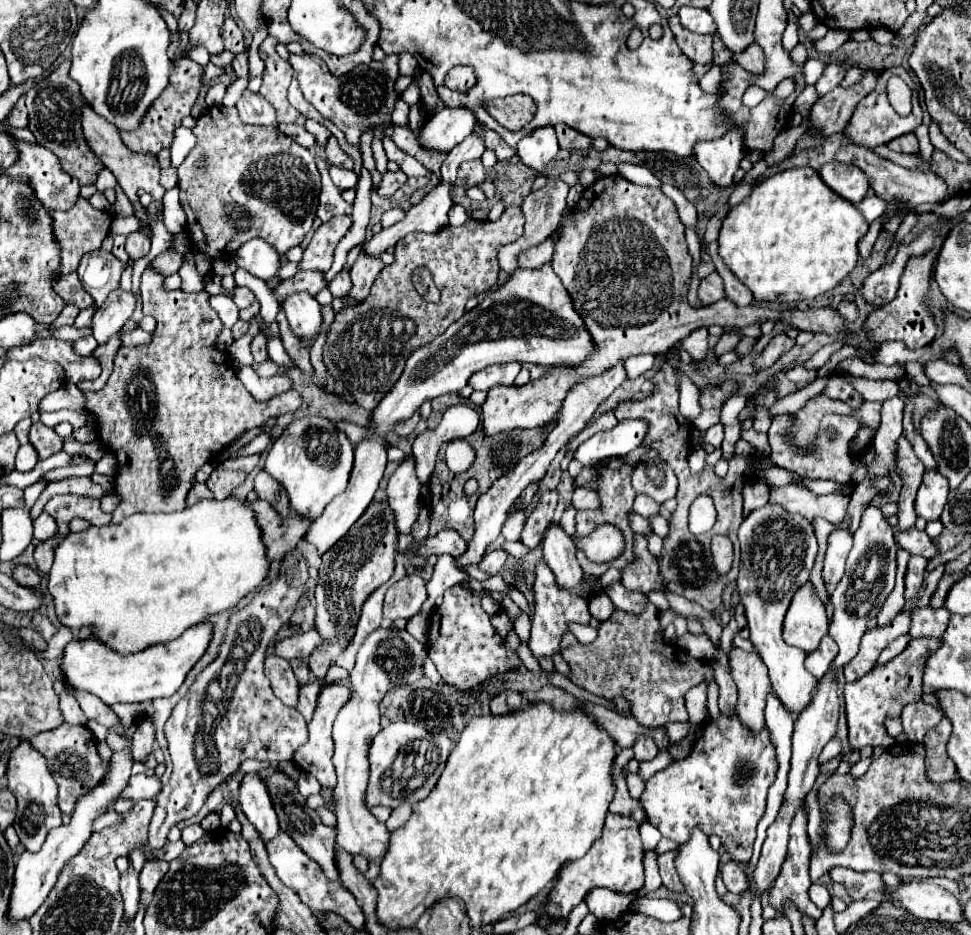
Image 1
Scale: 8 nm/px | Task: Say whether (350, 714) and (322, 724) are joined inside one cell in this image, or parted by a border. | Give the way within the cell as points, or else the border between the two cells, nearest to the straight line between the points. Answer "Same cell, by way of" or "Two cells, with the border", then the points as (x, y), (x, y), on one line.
Two cells, with the border (334, 788), (338, 783), (338, 777), (333, 763), (333, 725), (335, 719), (337, 718), (338, 712), (350, 701), (350, 698), (353, 696), (352, 689)

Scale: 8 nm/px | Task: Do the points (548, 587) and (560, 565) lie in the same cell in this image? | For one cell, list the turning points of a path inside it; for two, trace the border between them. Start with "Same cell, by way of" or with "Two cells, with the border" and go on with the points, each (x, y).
Two cells, with the border (543, 559), (546, 560), (546, 564), (548, 564), (550, 570), (557, 578), (558, 584), (566, 587), (571, 592), (579, 591), (583, 573)

